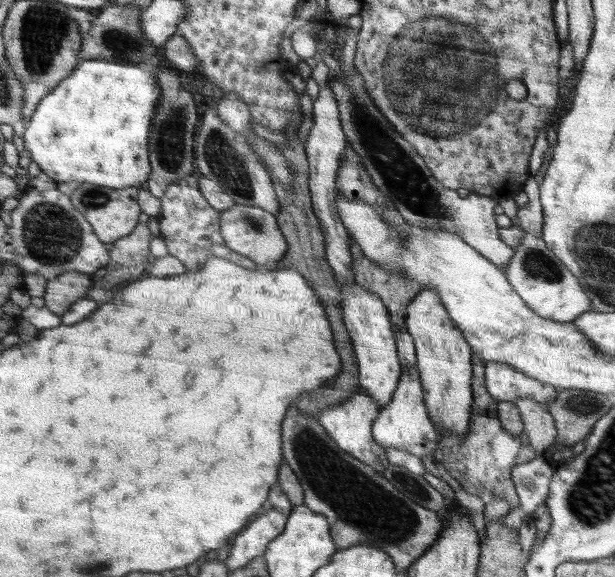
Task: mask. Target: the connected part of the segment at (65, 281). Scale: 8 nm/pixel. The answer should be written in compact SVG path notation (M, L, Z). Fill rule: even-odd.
M68 272L47 283L45 306L56 316L62 316L79 300L86 298L92 289L91 275L81 272Z

